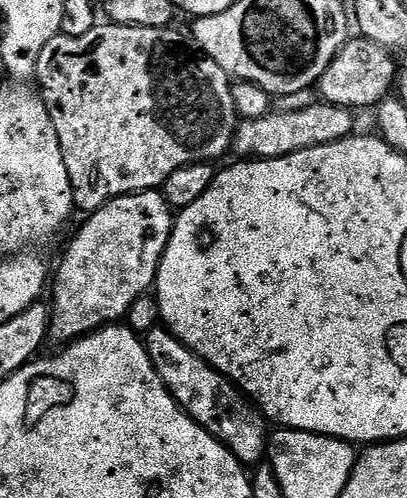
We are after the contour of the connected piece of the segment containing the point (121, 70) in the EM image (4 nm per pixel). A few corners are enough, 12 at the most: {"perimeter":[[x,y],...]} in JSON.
{"perimeter":[[175,27],[35,67],[90,215],[232,152],[232,78]]}

